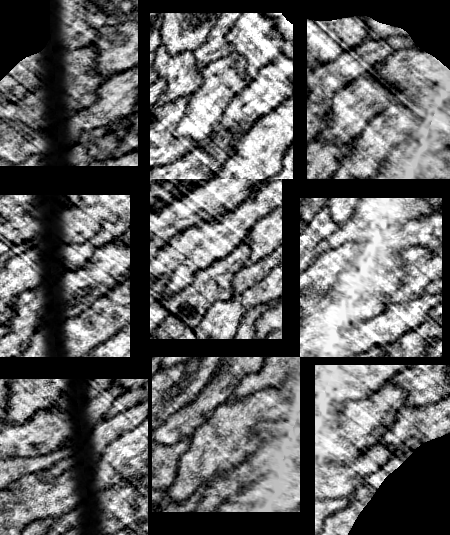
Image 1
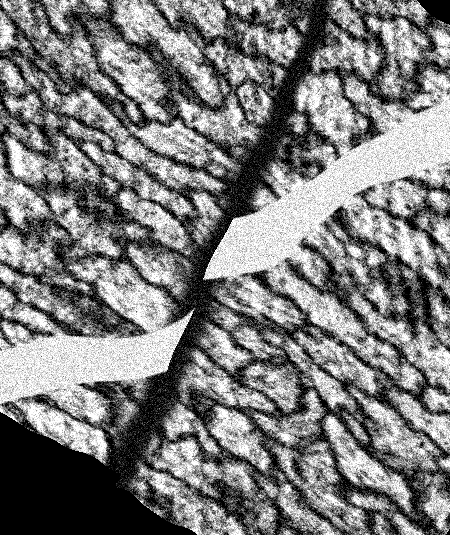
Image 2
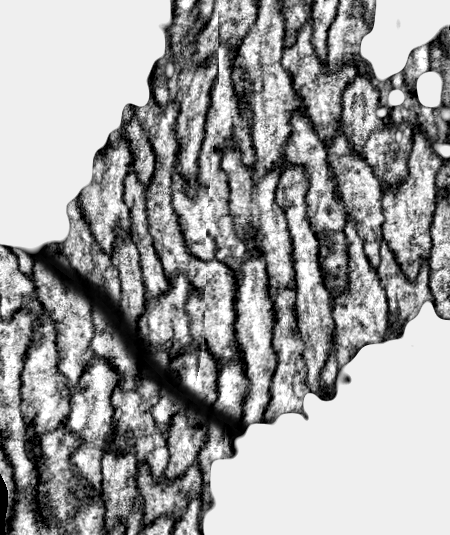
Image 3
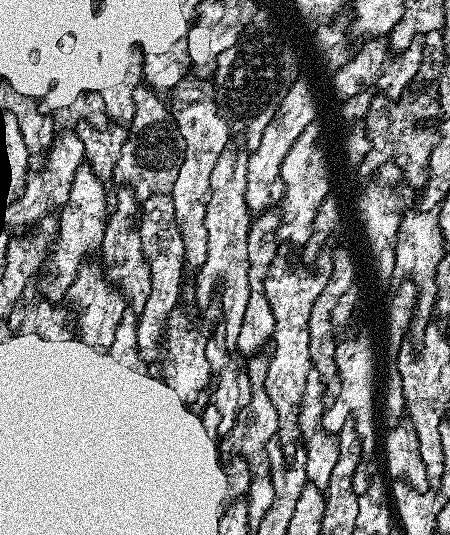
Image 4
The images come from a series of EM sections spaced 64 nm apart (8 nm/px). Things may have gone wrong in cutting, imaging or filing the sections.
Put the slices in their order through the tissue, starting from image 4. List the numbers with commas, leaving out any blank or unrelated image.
4, 3, 2, 1

